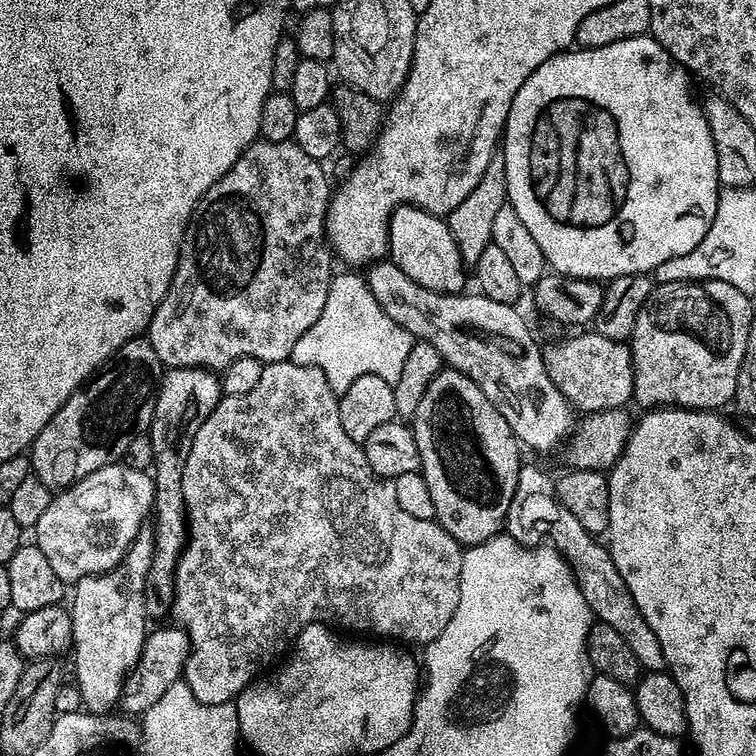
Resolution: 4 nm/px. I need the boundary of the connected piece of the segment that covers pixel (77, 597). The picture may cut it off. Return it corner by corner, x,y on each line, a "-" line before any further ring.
148,526
140,528
118,566
114,566
101,576
87,576
77,580
73,587
76,589
73,592
71,589
70,652
76,664
75,685
82,694
84,708
89,712
108,714
119,705
124,680
132,675
132,670
142,654
146,635
145,584
154,548
153,529

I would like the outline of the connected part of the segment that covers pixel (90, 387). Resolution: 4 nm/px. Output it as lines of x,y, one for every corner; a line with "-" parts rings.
146,338
127,340
46,422
30,449
31,475
50,489
63,490
86,478
86,474
117,463
130,442
149,431
161,375
162,365
154,346

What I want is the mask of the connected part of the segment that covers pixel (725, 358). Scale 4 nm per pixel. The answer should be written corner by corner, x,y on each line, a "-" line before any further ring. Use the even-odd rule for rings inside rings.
701,280
699,282
674,282
656,284
650,298
638,310
634,330
630,337
635,403
645,404
651,410
661,406
720,410
723,404
736,395
736,379
746,354
746,342
752,316
753,301
742,290
734,290
730,282

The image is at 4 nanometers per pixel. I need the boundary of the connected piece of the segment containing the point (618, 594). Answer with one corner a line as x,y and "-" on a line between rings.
525,463
521,467
518,486
510,502
506,532
528,548
538,548
543,544
555,548
576,573
576,581
593,617
601,624
614,626
614,630
622,634
626,646
634,650
634,658
638,658
641,669
644,672
663,672
667,669
668,663
658,637
654,630
650,630
650,622
642,618
642,610
638,610
638,602
634,602
626,582
622,582
622,574
618,574
618,566
614,566
614,558
607,547
595,535
587,532
583,522
570,514
566,506
560,504
553,477
548,477
542,469
532,464

